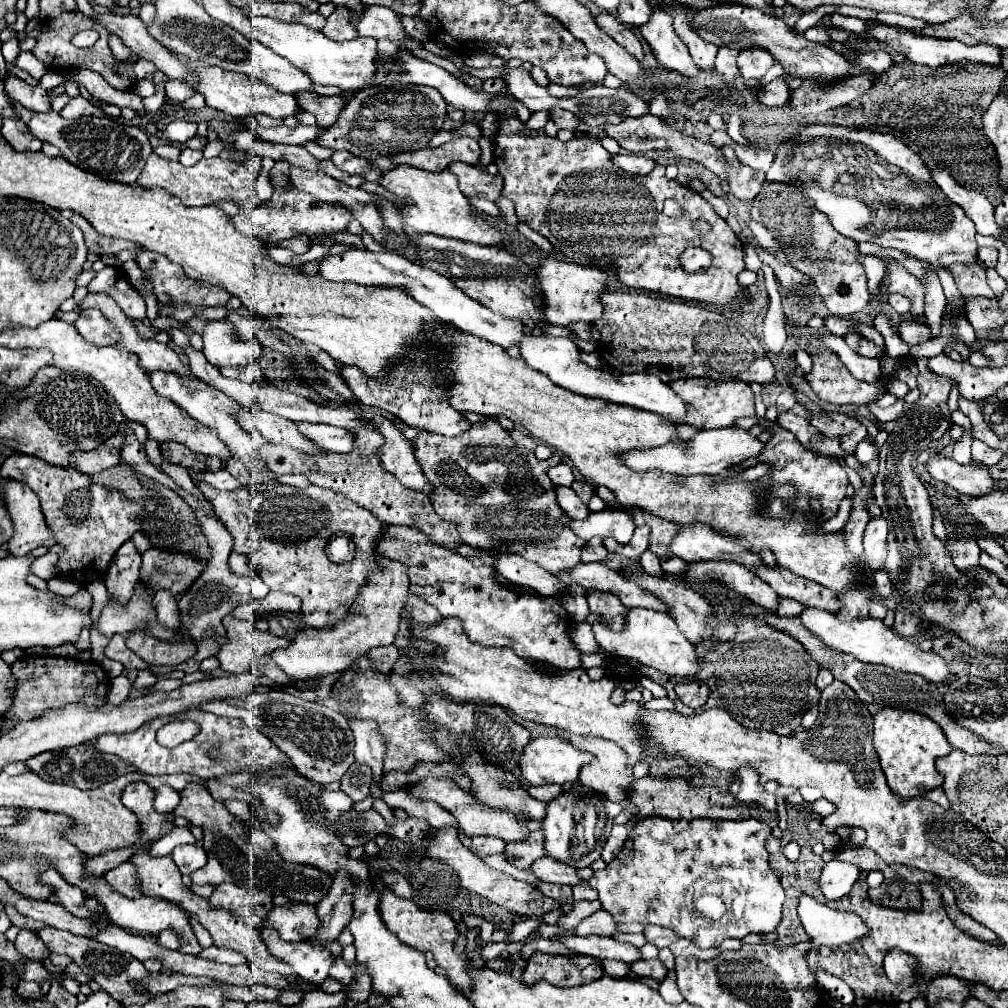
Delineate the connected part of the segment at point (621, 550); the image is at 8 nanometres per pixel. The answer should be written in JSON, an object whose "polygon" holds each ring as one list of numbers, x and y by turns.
{"polygon":[[647,525,637,527,631,541,625,543,625,545,621,545,613,539,605,539,605,547,607,547,607,551,623,555,623,557,639,557,649,547,649,527]]}

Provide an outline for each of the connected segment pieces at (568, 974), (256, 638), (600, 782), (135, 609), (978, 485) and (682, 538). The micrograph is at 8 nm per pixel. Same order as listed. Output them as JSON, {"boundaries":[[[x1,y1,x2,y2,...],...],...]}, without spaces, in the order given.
{"boundaries":[[[537,951,527,959,527,965,523,969,523,983,531,985,537,981,547,981,555,987,575,987,591,983,601,975,603,969,593,957,567,957]],[[225,615,225,617,223,617,223,627,227,629,227,645,223,645,223,647,219,649,217,659,219,659,221,669,223,669,225,673,243,673,245,669,261,669,261,671,265,673,265,677,273,679,277,685,285,685,285,683,293,681,293,679,285,677,285,673,281,673,281,669,277,669,277,665,269,665,269,663,263,665,263,663,261,663,261,657,263,657,265,653,269,653,269,651,273,651,273,649,277,649,277,647,289,645,289,639,277,637,277,635,273,635,273,633,269,633,269,631,259,631,259,629,255,629,253,623,243,621,243,619,235,619,233,615]],[[557,729,557,737,569,741,575,749,581,749,581,751,589,751,595,755,595,761,591,765,583,765,581,771,579,771,579,783,601,793,603,797,609,797,609,801,615,801,615,803,621,803,625,797,625,793,629,791,629,785,633,783,633,767,629,765,627,761,627,753,613,741,609,739,603,739,603,737,589,737,589,735,579,735,575,737,573,733,569,731,563,731,563,729]],[[137,583,135,595,127,607,119,605,117,601,111,601,103,609,101,619,99,619,99,629,107,637,115,633,121,633,123,637,127,637,141,623,147,625,147,631,151,635,161,637,161,639,173,639,169,629,165,629,163,625,157,625,157,619,151,607,151,593,145,593,145,589,141,589,141,583]],[[939,459,935,463,927,463,925,469,933,479,945,481,947,485,951,485,953,489,957,489,961,495,967,497,985,495,991,493,993,489,993,479,987,475,981,463,959,465,953,459]],[[691,523,681,525,679,533,673,537,669,557,679,557,685,561,709,561,709,559,723,559,723,561,737,561,751,572,762,563,761,555,743,549,731,537,713,531,709,525]]]}

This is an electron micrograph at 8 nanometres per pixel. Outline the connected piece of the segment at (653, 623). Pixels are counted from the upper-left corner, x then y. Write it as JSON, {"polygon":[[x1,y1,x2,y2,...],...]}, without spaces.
{"polygon":[[625,609,625,629,621,633,615,633,607,627,605,617,599,613,589,613,585,617,585,623,589,623,593,627,595,639,597,643,615,657,625,657,625,659,633,659,639,661,647,667,653,667,661,673,667,675,681,675,681,677,693,677,699,669,697,665,697,657,695,657,695,645,689,643,683,633,677,629,675,621,671,615,663,613,663,611,653,611,653,609]]}

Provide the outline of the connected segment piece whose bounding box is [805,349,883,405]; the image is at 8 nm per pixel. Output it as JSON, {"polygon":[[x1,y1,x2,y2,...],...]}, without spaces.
{"polygon":[[807,349,807,353,813,359,813,369,805,375,805,381,821,399,835,405,865,405,883,393,881,381,867,385,855,379,839,361,837,353,829,349]]}

